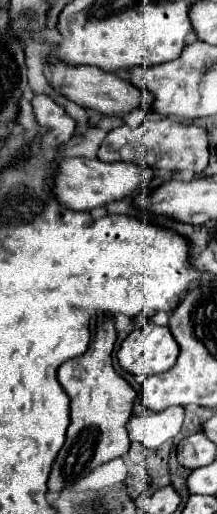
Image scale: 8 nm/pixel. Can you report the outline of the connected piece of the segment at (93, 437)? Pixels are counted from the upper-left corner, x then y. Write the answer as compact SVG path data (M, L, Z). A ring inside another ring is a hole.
M105 317L95 327L95 345L77 359L63 363L57 371L57 381L69 397L69 427L65 443L51 467L47 489L49 493L61 491L67 485L79 481L95 467L123 455L129 449L129 437L125 431L125 423L133 413L133 405L137 401L135 389L115 371L113 367L113 343L117 339L113 319Z

